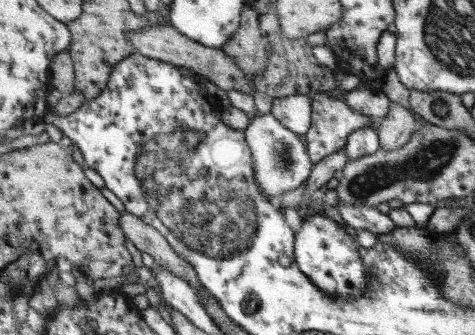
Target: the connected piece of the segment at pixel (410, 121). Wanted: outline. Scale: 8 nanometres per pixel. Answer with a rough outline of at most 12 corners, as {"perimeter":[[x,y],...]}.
{"perimeter":[[391,103],[377,128],[382,148],[396,150],[422,128],[408,107]]}

